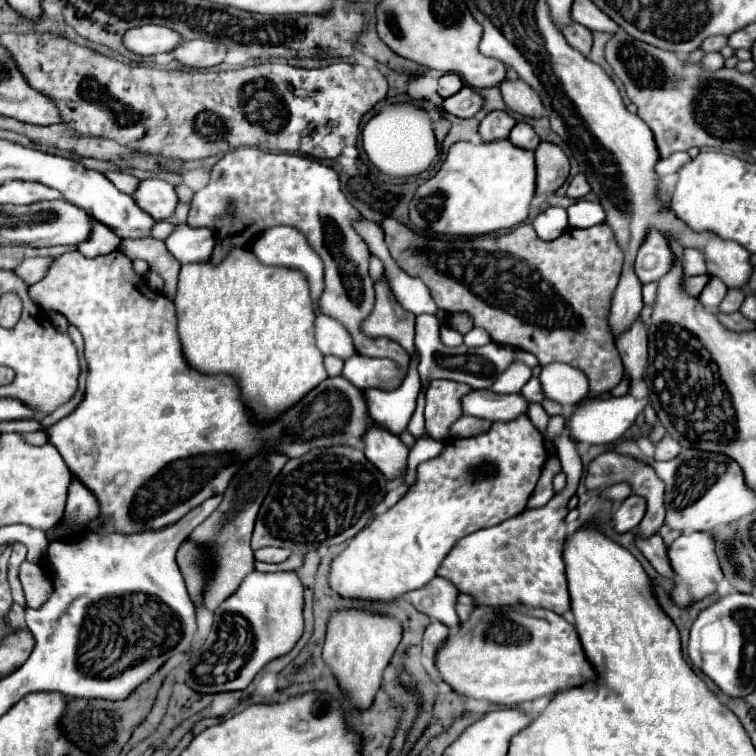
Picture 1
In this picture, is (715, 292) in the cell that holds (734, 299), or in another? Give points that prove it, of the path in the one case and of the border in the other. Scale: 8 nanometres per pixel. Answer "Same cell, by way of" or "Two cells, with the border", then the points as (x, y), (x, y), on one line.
Two cells, with the border (717, 310), (718, 307), (722, 304), (722, 301), (725, 299), (728, 289)

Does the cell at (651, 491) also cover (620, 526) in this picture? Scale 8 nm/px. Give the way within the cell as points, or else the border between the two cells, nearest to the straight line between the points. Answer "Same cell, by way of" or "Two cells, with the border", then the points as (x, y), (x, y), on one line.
Two cells, with the border (632, 493), (636, 494), (637, 496), (640, 496), (647, 503), (644, 518), (640, 521), (640, 524), (637, 526), (637, 532)

